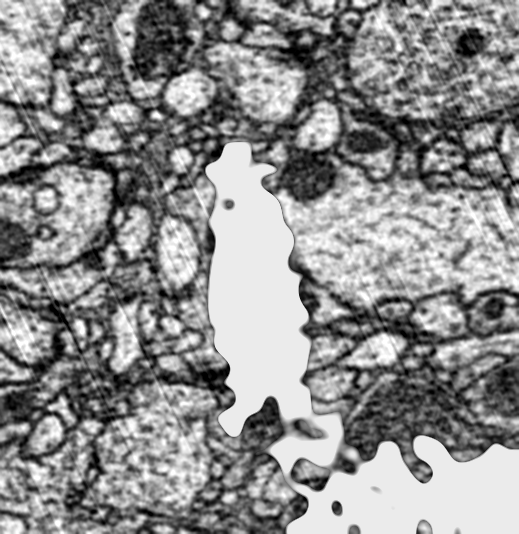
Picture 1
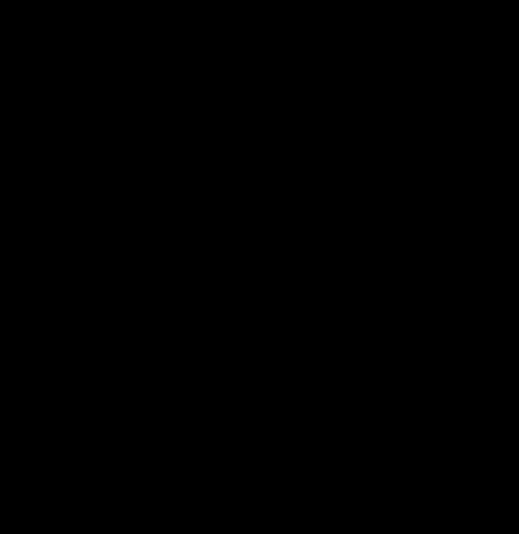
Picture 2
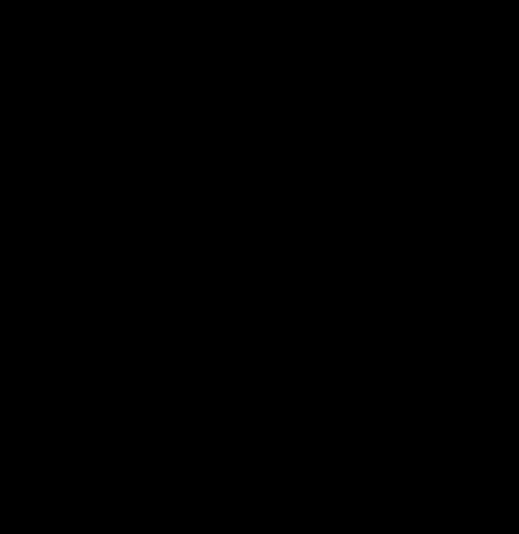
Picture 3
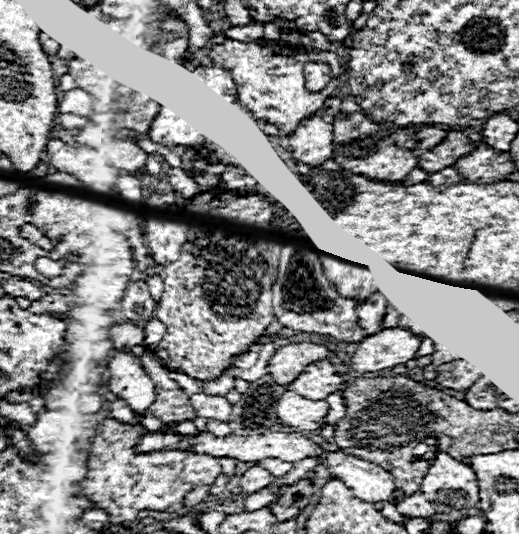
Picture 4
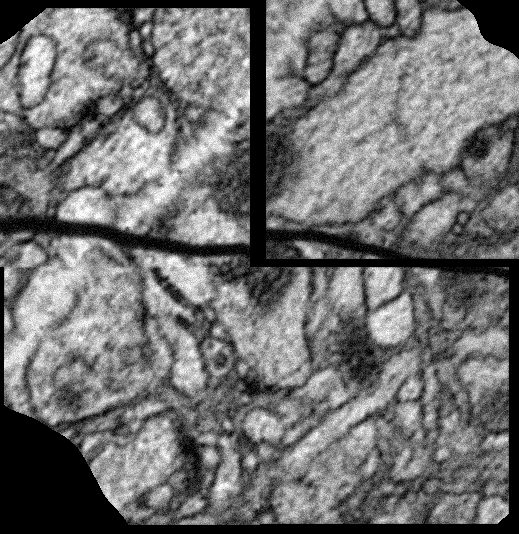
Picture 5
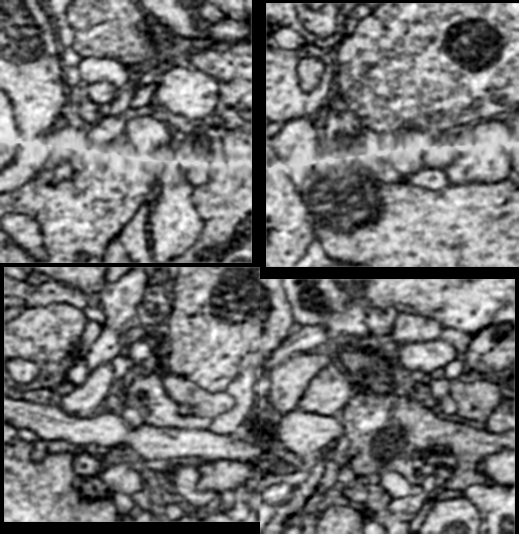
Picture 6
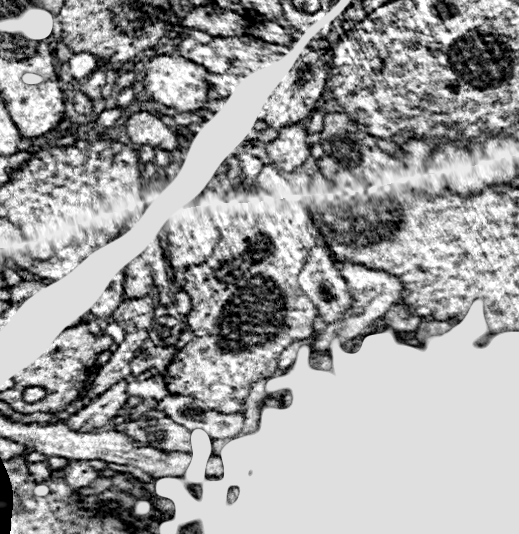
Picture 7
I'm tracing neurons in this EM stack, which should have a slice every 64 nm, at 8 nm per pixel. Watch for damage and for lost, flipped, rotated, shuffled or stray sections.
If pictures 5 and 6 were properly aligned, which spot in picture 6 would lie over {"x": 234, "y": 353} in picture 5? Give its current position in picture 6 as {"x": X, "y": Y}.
{"x": 167, "y": 314}

